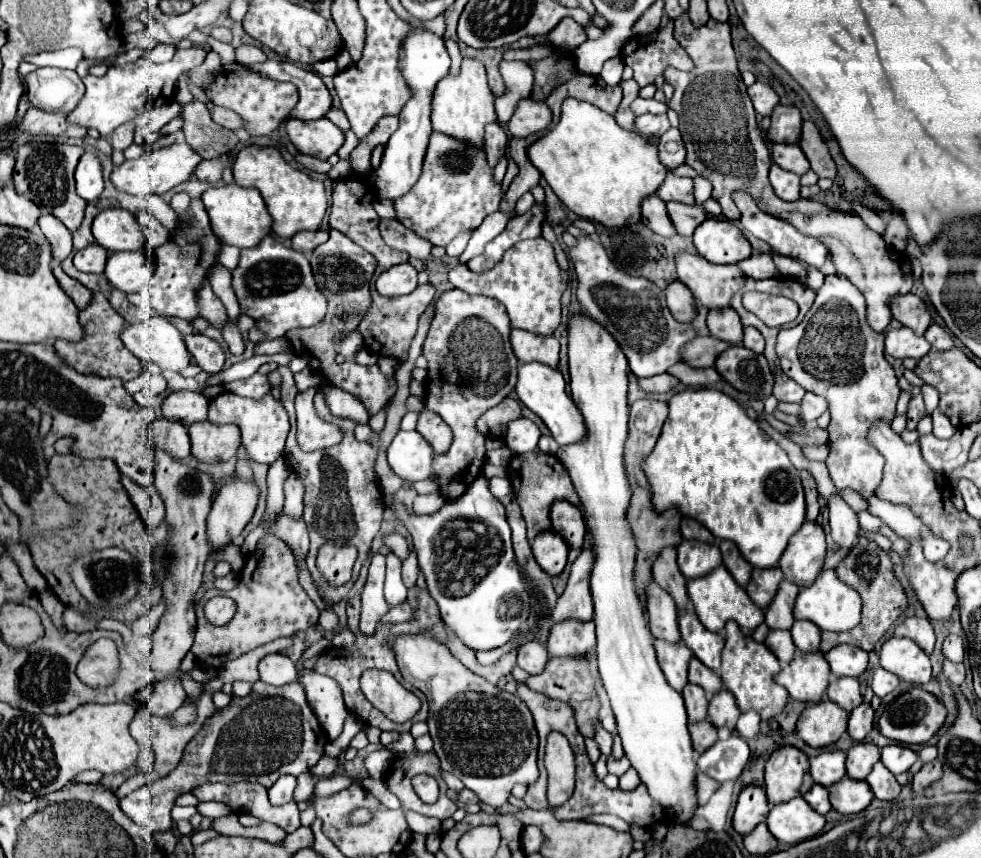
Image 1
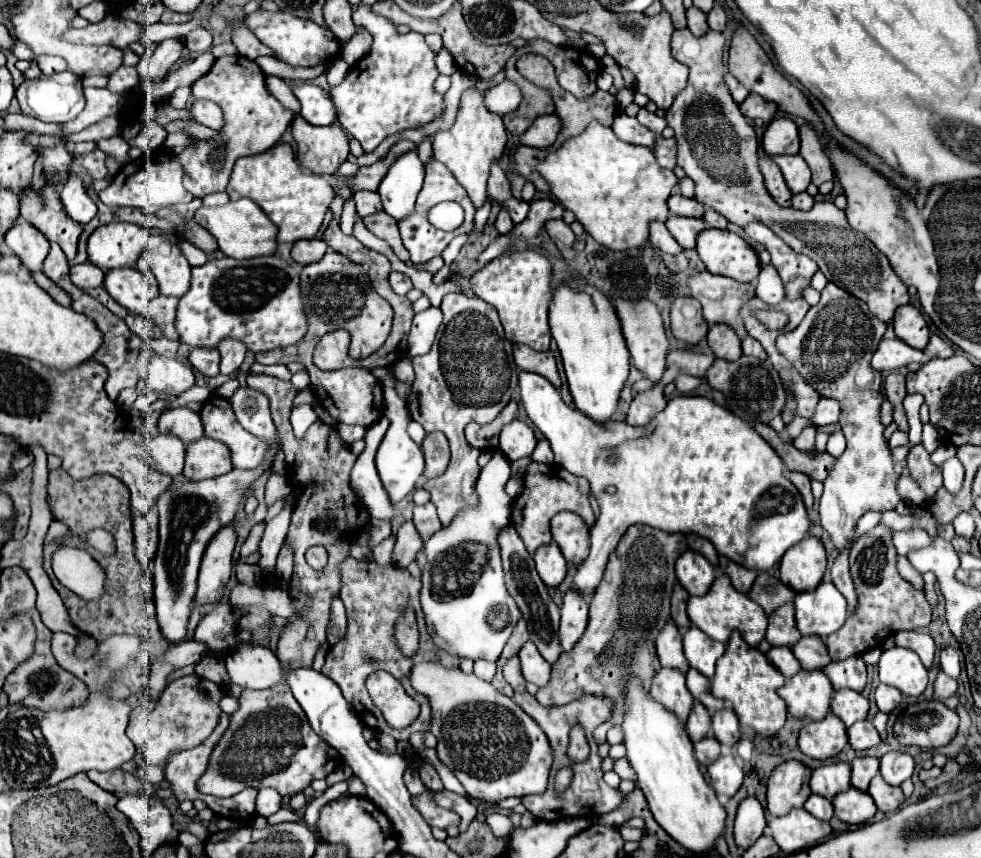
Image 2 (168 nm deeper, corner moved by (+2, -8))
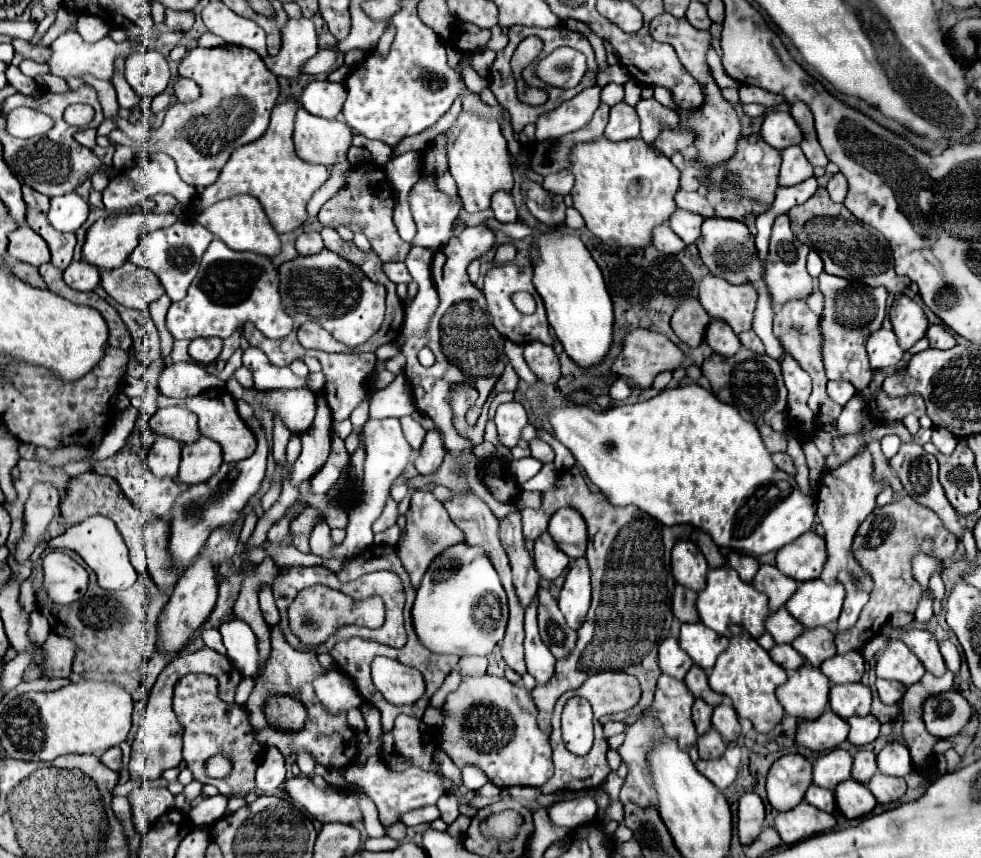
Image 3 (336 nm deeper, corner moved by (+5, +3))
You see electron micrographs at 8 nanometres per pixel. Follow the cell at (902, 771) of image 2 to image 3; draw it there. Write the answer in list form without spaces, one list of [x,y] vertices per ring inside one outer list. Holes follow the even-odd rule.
[[[901,742],[885,744],[885,748],[877,754],[877,766],[879,766],[879,772],[887,776],[905,776],[913,770],[909,750]]]

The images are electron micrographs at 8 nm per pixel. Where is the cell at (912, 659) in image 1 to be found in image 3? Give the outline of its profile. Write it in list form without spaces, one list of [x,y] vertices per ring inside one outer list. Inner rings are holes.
[[[891,640],[877,660],[877,678],[897,680],[905,686],[911,686],[919,682],[923,674],[925,668],[901,640]]]

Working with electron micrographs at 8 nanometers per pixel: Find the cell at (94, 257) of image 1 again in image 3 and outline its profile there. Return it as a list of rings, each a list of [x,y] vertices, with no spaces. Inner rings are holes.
[[[71,262],[71,266],[63,272],[63,278],[69,288],[77,292],[91,292],[99,284],[99,270],[87,262]]]

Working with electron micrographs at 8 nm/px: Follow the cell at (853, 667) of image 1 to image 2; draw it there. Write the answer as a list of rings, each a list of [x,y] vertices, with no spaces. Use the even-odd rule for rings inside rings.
[[[858,655],[844,661],[832,661],[822,671],[828,675],[834,689],[848,687],[854,691],[862,691],[866,685],[866,665]]]

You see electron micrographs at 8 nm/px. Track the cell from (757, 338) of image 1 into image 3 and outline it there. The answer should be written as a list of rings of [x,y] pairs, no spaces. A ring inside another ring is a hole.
[[[747,330],[743,334],[739,334],[739,340],[745,348],[749,348],[751,352],[757,352],[757,354],[765,354],[765,346],[763,342],[759,340],[759,336],[753,332],[753,330]]]

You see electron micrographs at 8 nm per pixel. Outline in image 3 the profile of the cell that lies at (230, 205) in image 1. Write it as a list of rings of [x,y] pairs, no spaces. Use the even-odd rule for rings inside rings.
[[[239,194],[235,198],[221,200],[221,202],[209,206],[209,208],[205,208],[197,216],[197,222],[203,224],[215,238],[223,240],[235,252],[255,252],[255,254],[261,254],[261,256],[267,256],[267,258],[273,258],[281,252],[279,234],[269,224],[259,200],[255,200],[249,194]]]

